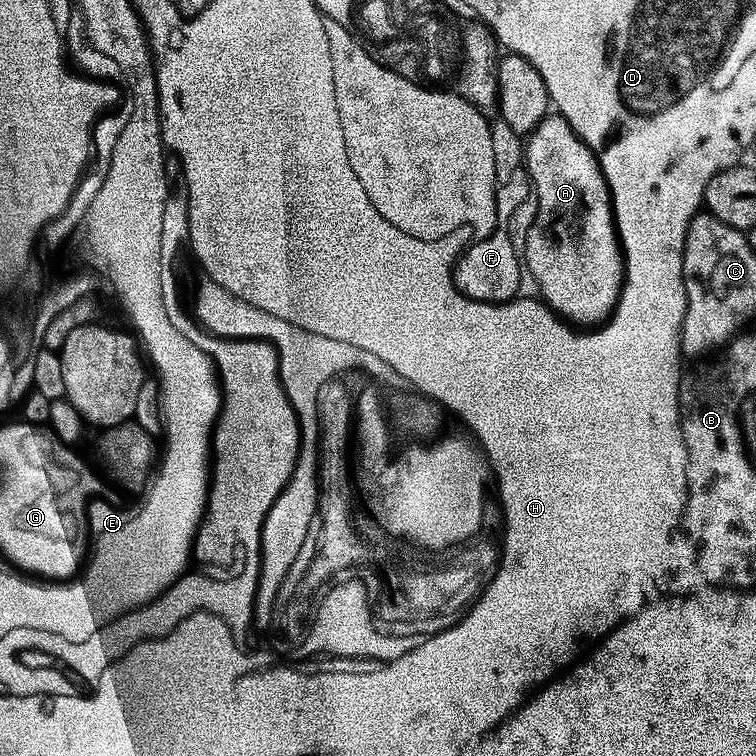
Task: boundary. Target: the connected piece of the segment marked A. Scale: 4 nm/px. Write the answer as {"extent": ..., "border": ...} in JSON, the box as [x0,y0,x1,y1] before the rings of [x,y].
{"extent":[523,114,624,326],"border":[[[548,114],[527,137],[524,145],[523,163],[532,172],[531,191],[537,192],[540,196],[539,220],[536,220],[536,227],[532,228],[532,240],[528,240],[528,260],[532,260],[532,271],[536,272],[537,283],[543,286],[542,295],[544,301],[547,307],[553,310],[568,308],[569,314],[576,316],[577,321],[575,320],[575,323],[577,325],[599,326],[603,324],[604,321],[611,316],[613,310],[616,309],[616,303],[620,297],[620,287],[624,284],[624,258],[620,251],[620,242],[612,218],[612,197],[608,195],[608,184],[604,180],[600,163],[596,160],[596,156],[592,150],[586,146],[584,139],[572,129],[570,122],[566,122],[566,118],[559,114]]]}

